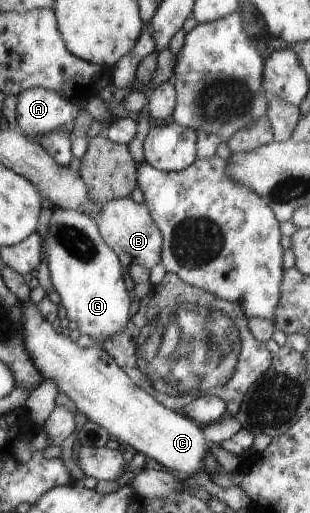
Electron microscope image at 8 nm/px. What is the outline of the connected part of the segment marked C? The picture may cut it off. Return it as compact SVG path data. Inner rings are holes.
M31 300L19 302L19 304L23 306L23 318L25 318L25 324L21 326L21 330L25 330L23 342L25 342L25 350L33 362L33 366L39 370L39 374L43 378L53 380L57 385L58 392L73 400L77 410L85 414L88 421L105 428L111 436L115 436L119 442L123 442L123 446L129 449L133 448L136 453L145 454L148 461L157 467L165 468L189 480L192 480L199 470L205 471L203 456L209 454L210 447L201 432L202 425L198 420L194 420L184 412L178 413L170 408L165 408L151 394L147 394L140 386L137 386L102 348L94 346L83 348L77 342L73 342L69 336L57 333L53 324L42 317L37 306Z

